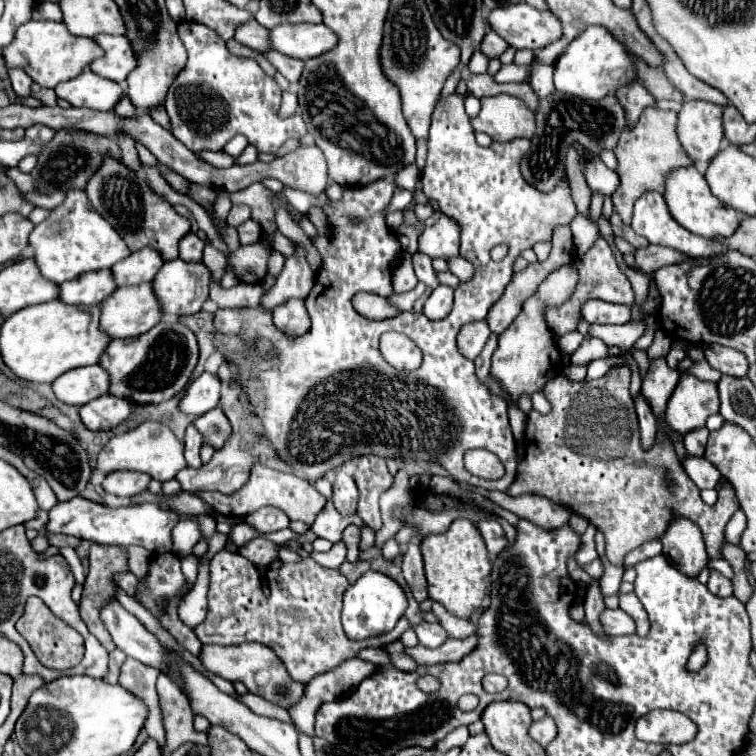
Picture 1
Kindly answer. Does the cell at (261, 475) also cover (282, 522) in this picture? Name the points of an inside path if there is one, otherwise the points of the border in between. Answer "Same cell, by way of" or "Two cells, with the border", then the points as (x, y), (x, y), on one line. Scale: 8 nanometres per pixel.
Two cells, with the border (243, 520), (246, 516), (253, 514), (256, 510), (263, 507), (274, 507), (286, 513), (286, 516), (291, 521)

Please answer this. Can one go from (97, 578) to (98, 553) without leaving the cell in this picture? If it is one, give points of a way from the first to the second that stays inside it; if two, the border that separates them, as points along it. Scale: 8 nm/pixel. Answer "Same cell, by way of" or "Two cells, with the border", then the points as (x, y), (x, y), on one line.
Same cell, by way of (102, 564)

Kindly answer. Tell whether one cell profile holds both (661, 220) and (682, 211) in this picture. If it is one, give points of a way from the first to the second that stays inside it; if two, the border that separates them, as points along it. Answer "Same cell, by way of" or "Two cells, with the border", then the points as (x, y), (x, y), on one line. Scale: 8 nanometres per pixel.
Two cells, with the border (663, 194), (672, 218), (677, 220), (680, 226), (689, 230), (692, 234), (716, 239)

